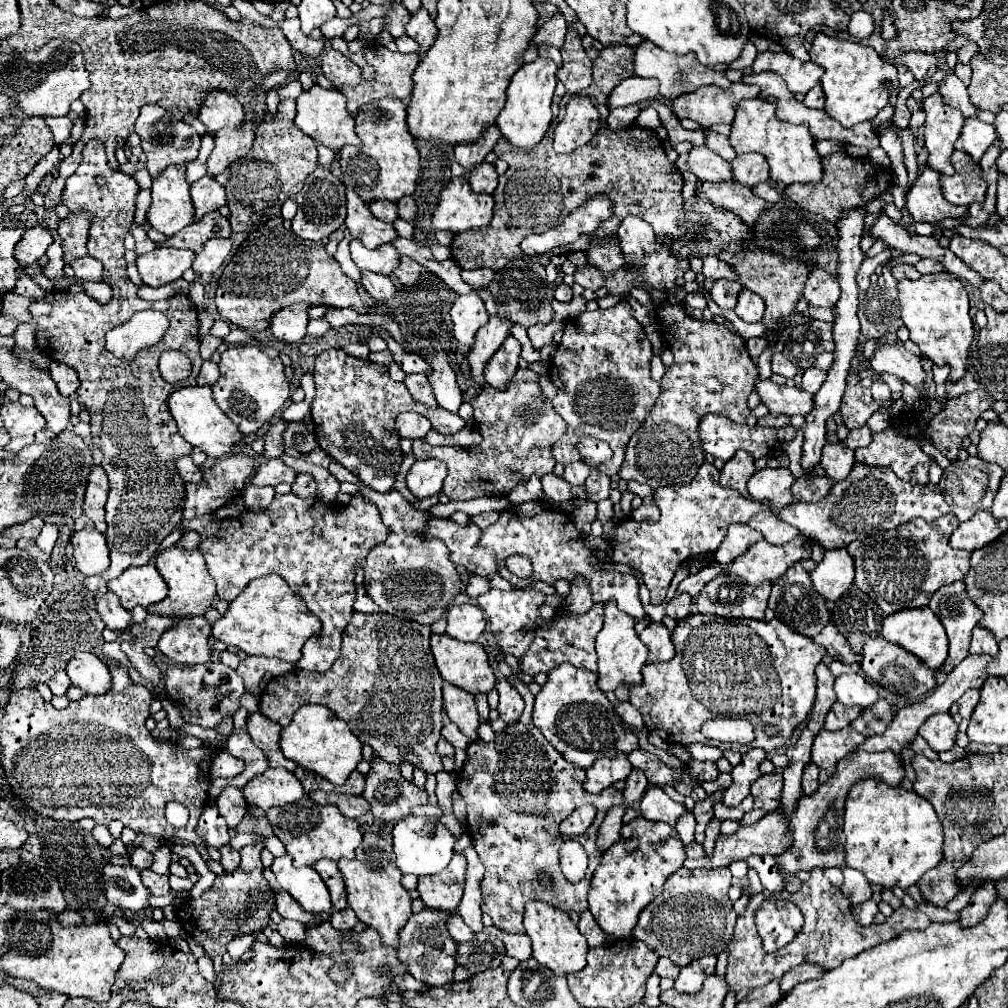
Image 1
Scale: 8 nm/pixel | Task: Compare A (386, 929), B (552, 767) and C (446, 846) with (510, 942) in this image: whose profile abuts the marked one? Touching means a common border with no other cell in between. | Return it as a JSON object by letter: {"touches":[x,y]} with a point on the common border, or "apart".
{"A":"apart","B":{"touches":[506,931]},"C":"apart"}

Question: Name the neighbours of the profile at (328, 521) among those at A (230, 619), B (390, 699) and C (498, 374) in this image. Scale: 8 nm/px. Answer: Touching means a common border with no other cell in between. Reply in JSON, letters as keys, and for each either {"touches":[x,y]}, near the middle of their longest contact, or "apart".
{"A":{"touches":[295,595]},"B":{"touches":[339,651]},"C":"apart"}

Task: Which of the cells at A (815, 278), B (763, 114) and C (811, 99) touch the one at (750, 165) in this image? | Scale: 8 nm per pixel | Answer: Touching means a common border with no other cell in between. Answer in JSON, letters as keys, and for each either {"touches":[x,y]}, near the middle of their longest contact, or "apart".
{"A":"apart","B":{"touches":[764,158]},"C":"apart"}

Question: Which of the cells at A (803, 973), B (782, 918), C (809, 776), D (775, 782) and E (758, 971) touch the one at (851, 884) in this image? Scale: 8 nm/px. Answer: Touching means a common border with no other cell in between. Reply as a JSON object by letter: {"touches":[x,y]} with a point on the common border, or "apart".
{"A":"apart","B":"apart","C":"apart","D":"apart","E":{"touches":[846,896]}}

